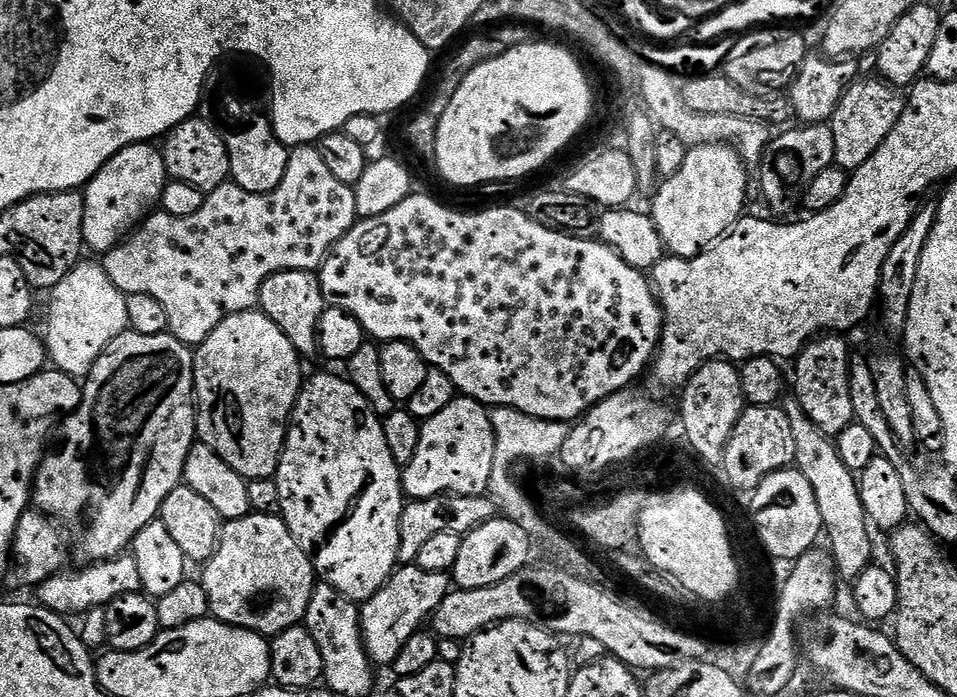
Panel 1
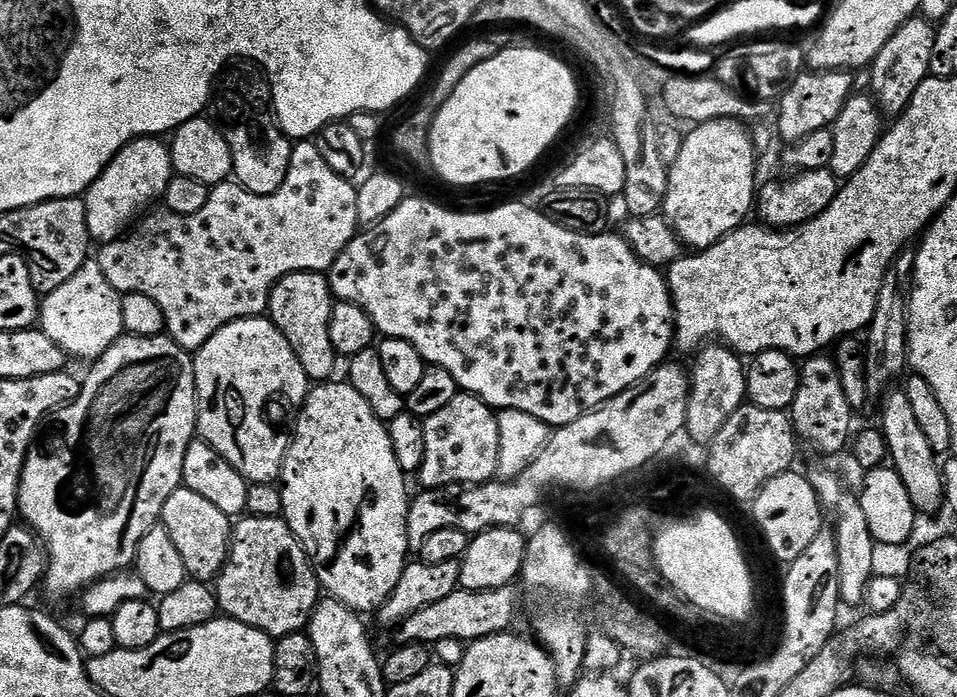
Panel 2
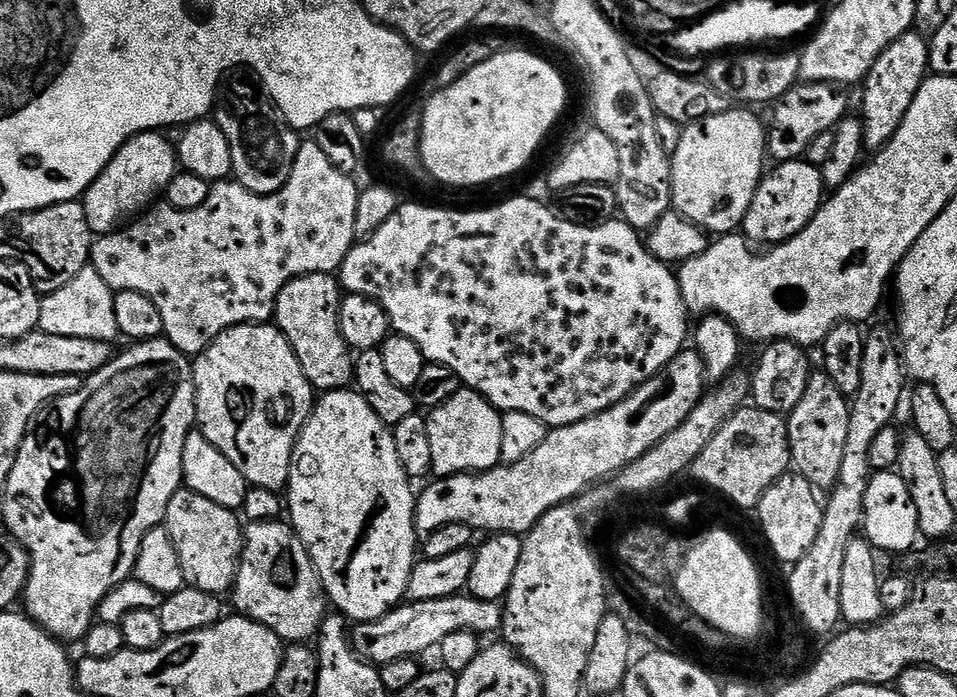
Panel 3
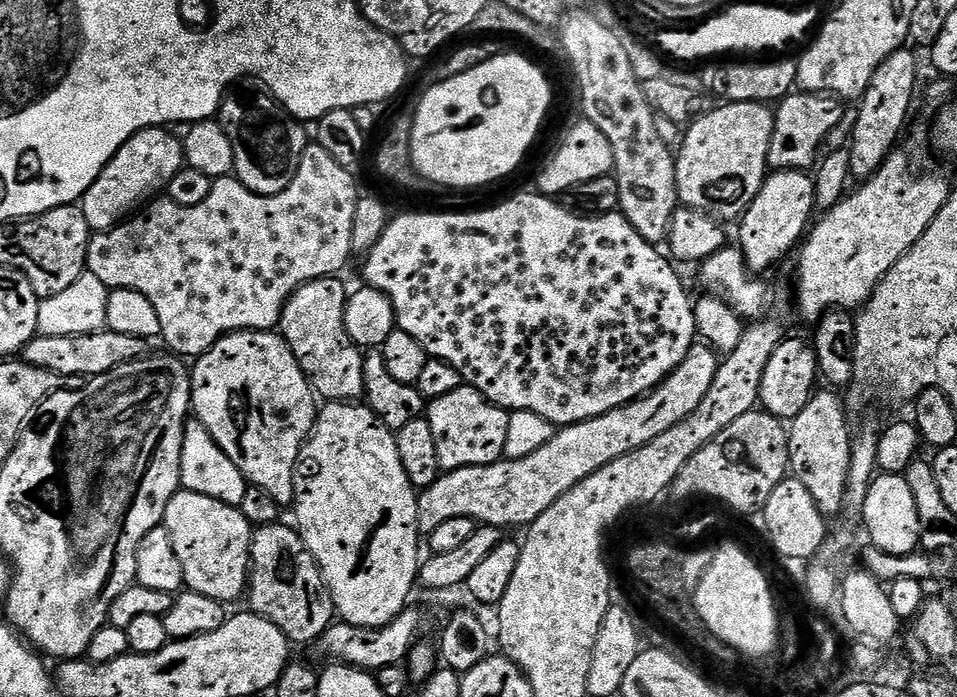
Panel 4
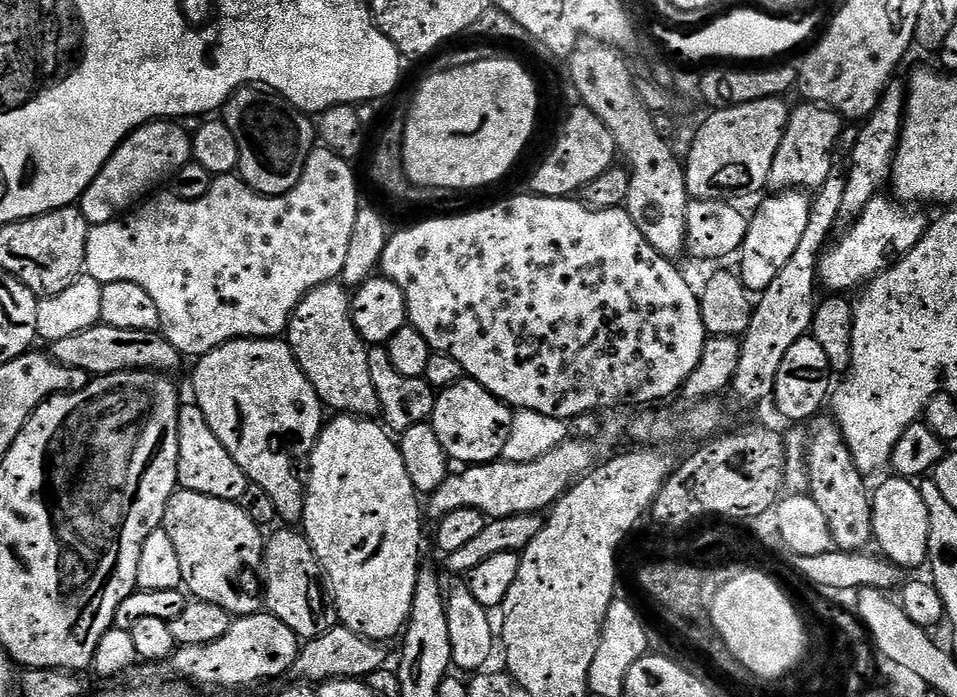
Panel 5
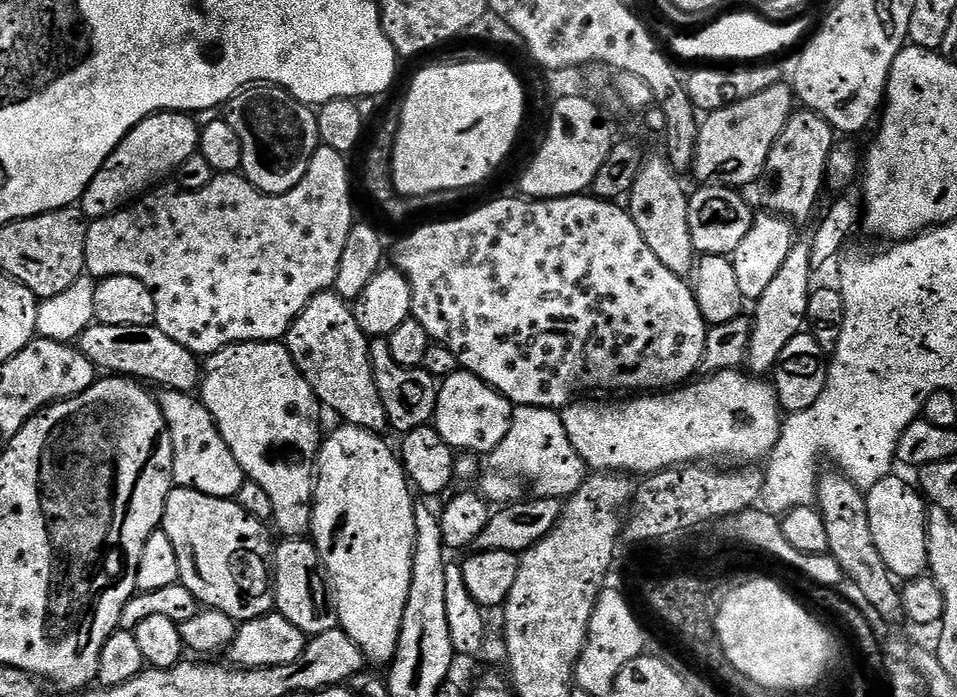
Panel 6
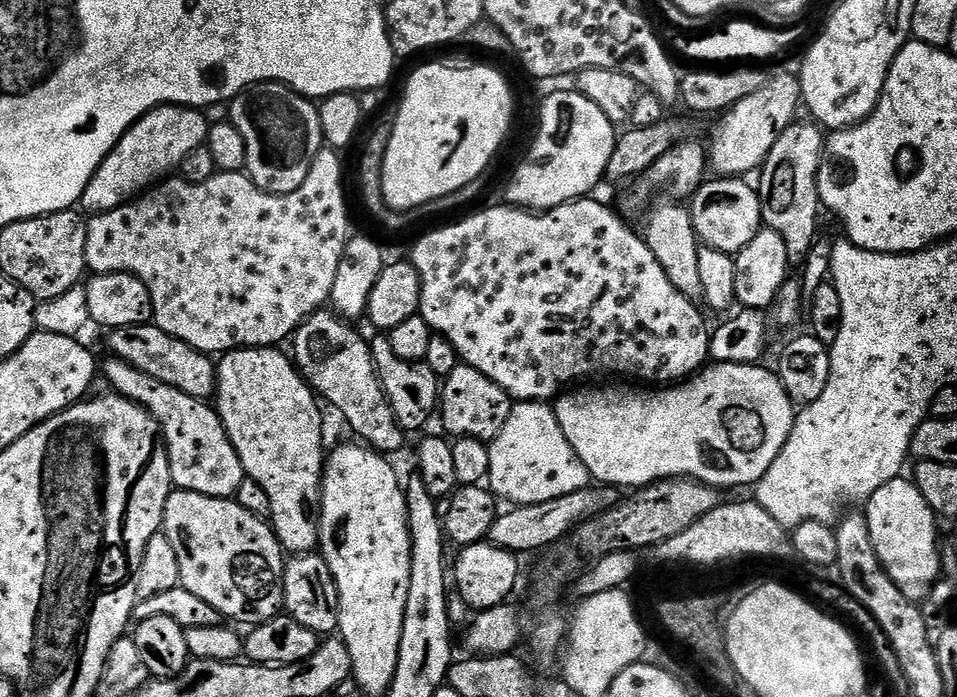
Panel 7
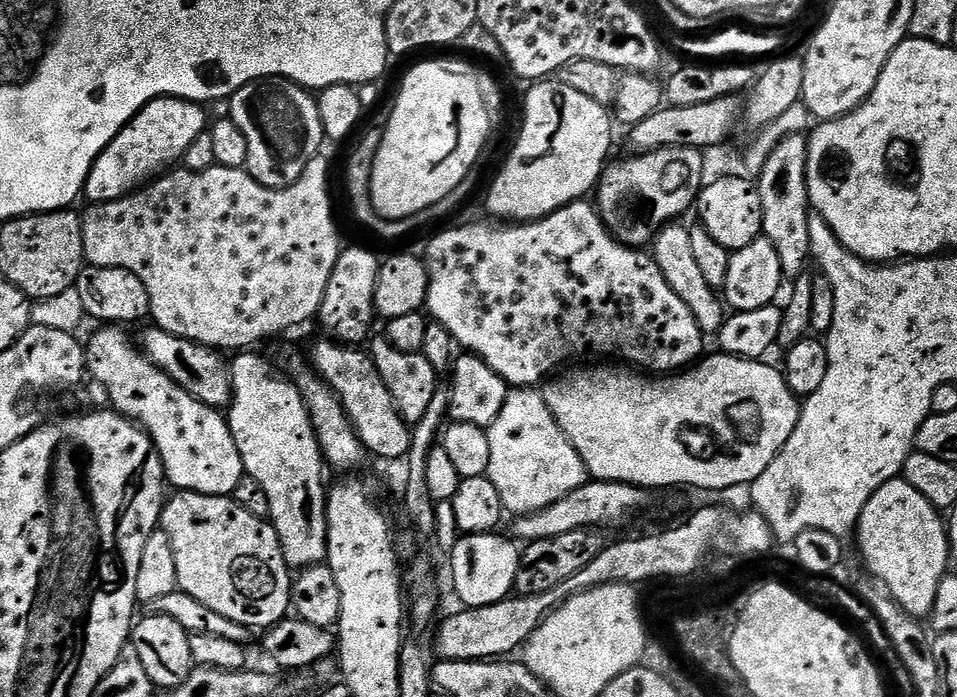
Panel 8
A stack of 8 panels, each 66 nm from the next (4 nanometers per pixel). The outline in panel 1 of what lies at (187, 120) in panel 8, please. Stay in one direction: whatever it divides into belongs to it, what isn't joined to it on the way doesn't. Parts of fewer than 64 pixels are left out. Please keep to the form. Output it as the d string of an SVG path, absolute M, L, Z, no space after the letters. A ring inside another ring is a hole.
M134 142L121 148L101 164L83 189L84 194L84 243L97 254L109 252L121 243L159 205L160 195L170 177L164 165L164 153L155 143Z

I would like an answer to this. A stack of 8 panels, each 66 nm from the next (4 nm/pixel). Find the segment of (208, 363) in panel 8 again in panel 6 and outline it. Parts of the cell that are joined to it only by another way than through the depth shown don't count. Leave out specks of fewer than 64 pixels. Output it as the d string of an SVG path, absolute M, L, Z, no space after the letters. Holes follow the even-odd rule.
M93 322L80 335L78 347L86 358L90 358L90 362L98 370L147 382L149 385L161 384L159 387L169 392L192 394L199 389L202 383L201 361L193 352L186 350L186 346L178 346L174 338L162 334L162 330L155 324L106 326Z

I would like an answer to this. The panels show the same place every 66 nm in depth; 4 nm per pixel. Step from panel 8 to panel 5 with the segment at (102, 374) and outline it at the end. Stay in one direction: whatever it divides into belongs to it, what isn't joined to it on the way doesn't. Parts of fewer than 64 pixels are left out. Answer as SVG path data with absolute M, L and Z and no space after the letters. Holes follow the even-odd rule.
M194 402L181 407L178 418L178 484L183 491L206 494L210 498L235 500L239 502L249 486L248 475L230 458L230 450L218 442L218 434L210 430L206 414Z

